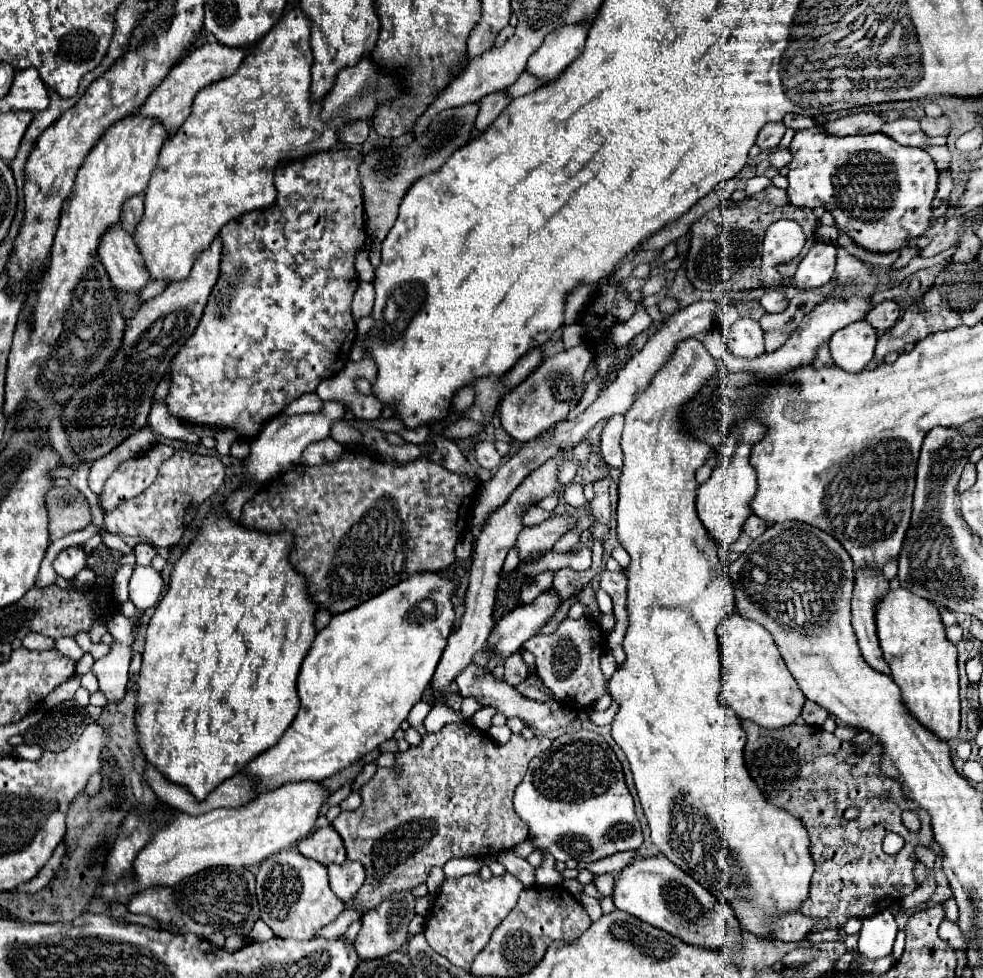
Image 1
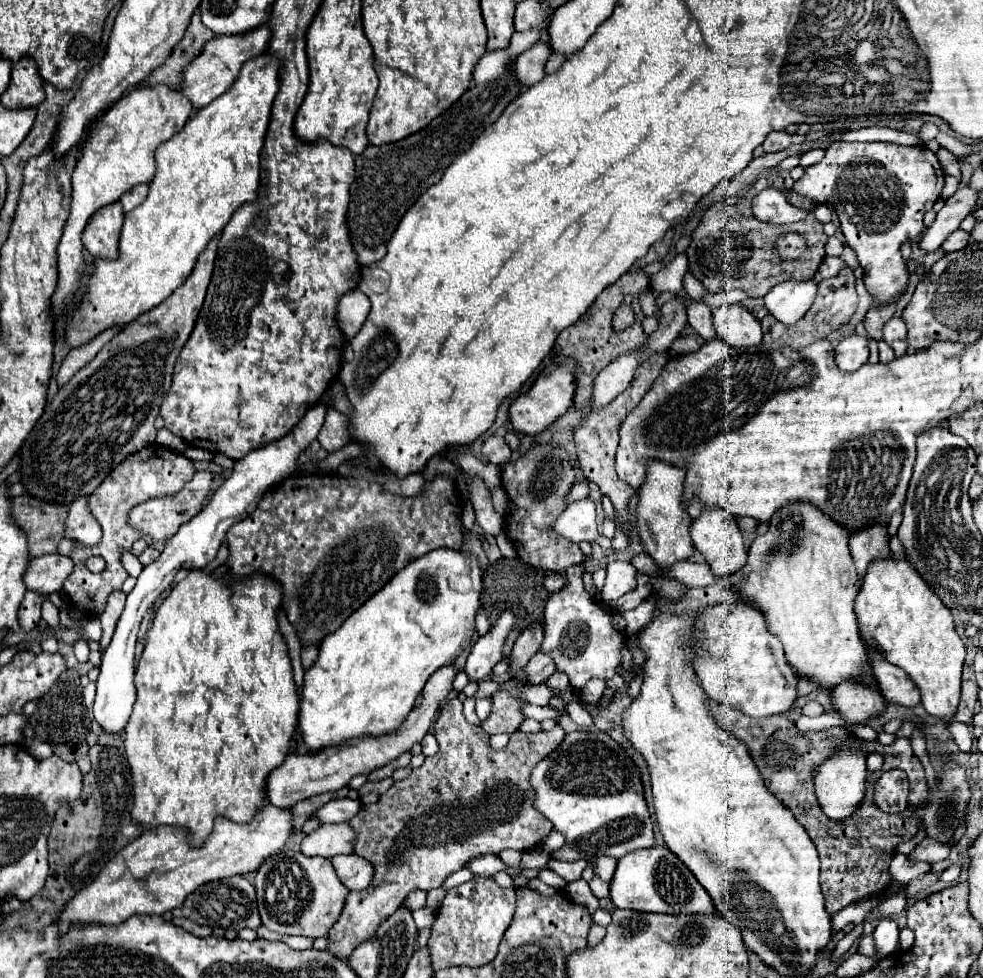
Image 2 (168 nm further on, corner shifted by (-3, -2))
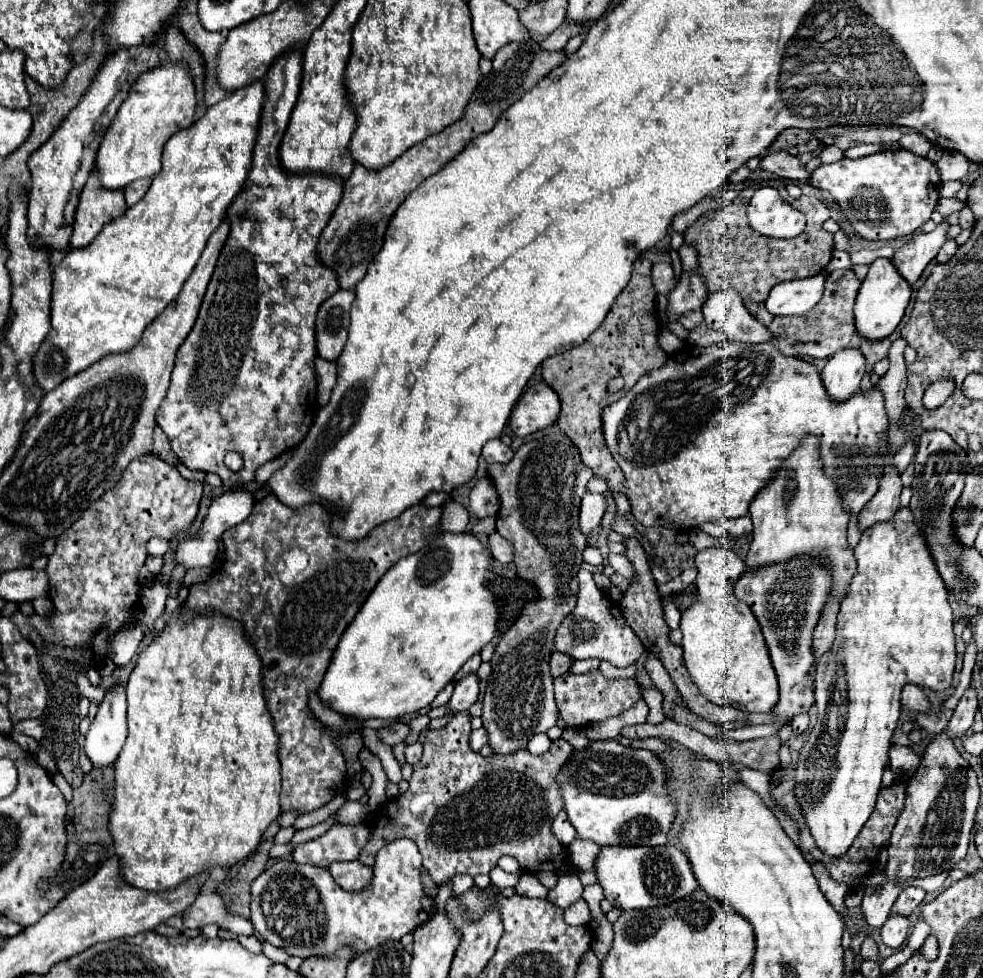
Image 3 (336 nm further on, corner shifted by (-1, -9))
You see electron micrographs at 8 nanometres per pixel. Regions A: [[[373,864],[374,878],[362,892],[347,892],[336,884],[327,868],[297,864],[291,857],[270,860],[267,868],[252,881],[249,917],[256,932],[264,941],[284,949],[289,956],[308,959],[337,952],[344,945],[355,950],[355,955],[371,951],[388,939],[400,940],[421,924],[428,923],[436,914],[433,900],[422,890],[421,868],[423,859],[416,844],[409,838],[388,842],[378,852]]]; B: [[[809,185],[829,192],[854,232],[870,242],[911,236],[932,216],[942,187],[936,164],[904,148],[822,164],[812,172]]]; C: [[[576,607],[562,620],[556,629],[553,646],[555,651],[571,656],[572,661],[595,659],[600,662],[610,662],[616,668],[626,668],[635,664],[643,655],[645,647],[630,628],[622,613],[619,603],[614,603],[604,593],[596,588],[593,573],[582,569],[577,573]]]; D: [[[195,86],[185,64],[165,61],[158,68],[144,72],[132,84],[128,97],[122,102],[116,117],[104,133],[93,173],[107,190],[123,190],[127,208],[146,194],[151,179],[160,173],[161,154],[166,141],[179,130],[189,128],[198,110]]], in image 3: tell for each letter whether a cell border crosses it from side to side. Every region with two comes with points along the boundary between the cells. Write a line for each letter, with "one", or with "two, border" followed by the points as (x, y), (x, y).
A: one
B: one
C: one
D: two, border (150, 179), (135, 179), (124, 190)

